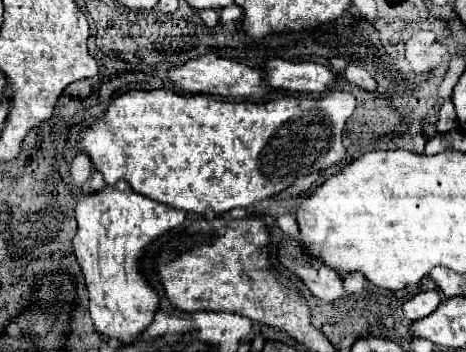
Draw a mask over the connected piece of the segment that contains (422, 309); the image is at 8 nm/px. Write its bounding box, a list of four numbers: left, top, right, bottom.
[402,291,442,321]

